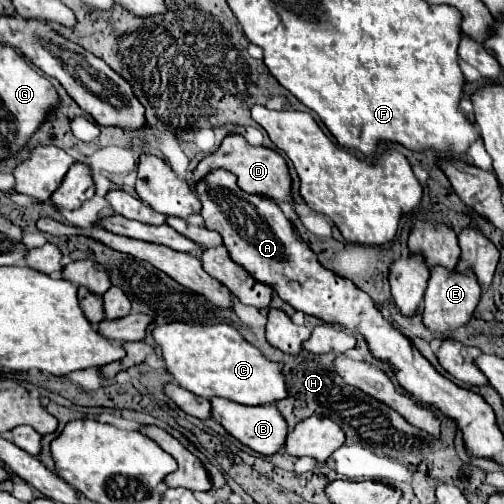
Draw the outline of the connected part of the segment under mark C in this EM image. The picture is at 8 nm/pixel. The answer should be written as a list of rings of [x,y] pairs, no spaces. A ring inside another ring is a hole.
[[[167,323],[153,329],[153,339],[161,347],[175,383],[199,397],[225,397],[241,405],[269,405],[289,395],[283,365],[269,361],[233,325]]]

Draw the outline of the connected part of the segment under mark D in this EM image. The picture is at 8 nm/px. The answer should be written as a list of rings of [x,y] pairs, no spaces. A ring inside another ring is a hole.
[[[237,133],[227,135],[215,153],[203,157],[197,169],[193,171],[191,185],[195,185],[199,179],[203,179],[213,169],[231,171],[237,177],[237,185],[247,193],[267,195],[279,203],[291,203],[291,177],[289,177],[285,159],[273,149],[267,149],[263,145],[251,145],[243,135],[237,135]]]

